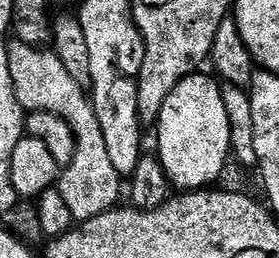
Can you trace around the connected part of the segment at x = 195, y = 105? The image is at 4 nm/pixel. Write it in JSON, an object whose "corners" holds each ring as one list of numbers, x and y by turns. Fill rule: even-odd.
{"corners":[[196,72,181,79,177,88,169,92,159,113,159,131,155,134,159,141,157,157,167,173,168,183,179,192,214,187,232,153,230,122,223,100,224,87,210,73,203,73]]}

